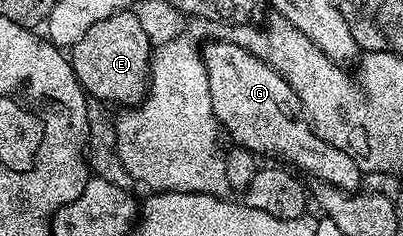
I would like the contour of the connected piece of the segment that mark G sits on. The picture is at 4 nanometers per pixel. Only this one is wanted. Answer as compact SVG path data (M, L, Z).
M229 38L202 45L201 55L209 80L209 98L213 102L213 114L219 121L222 131L226 135L227 132L231 135L232 145L247 148L260 158L272 156L275 159L272 161L294 166L300 173L308 172L309 175L315 176L311 178L316 181L331 184L343 192L353 192L360 187L361 173L357 162L353 162L353 158L349 158L345 150L337 150L337 146L329 146L329 142L322 140L311 129L311 123L307 120L307 115L303 113L297 94L291 89L289 82L285 82L285 78L277 74L277 70L273 70L264 60L249 54L249 50L237 46Z

